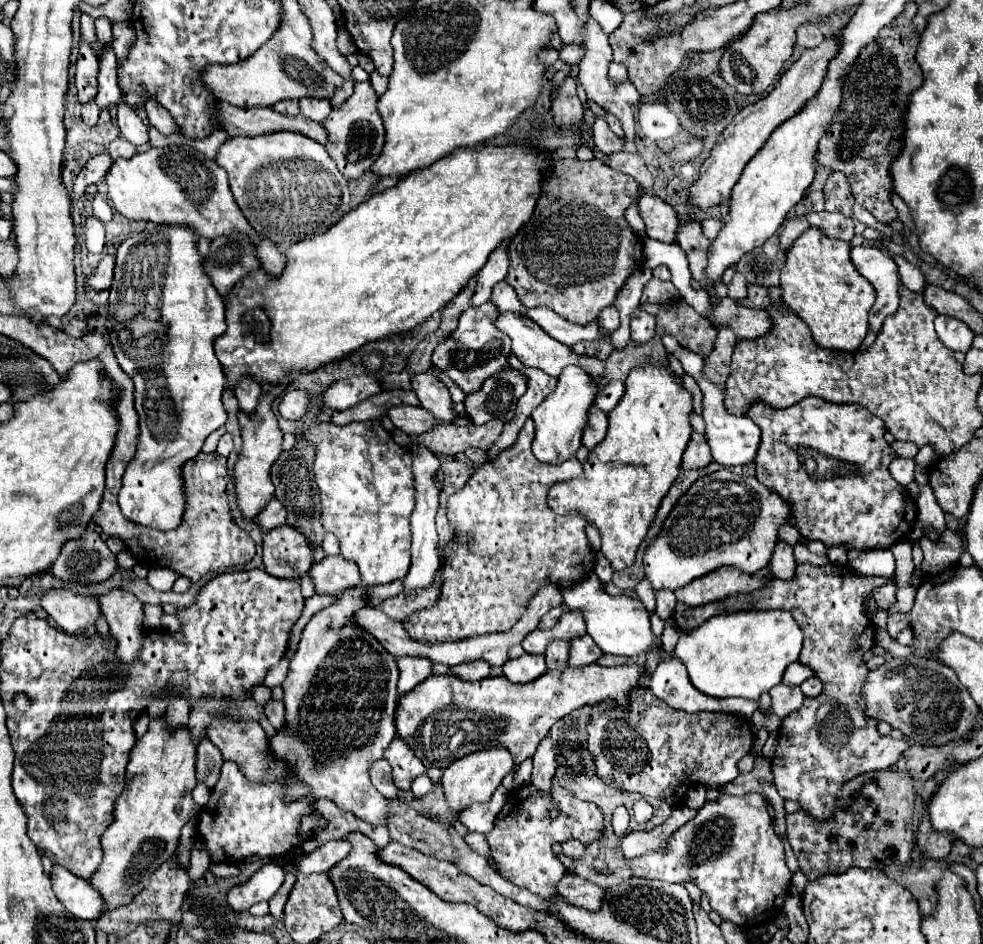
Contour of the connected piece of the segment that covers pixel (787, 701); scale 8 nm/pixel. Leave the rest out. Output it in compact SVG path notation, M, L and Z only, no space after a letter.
M778 684L774 690L770 690L772 696L772 714L786 718L790 712L798 710L802 706L804 694L798 686L786 686L786 684Z

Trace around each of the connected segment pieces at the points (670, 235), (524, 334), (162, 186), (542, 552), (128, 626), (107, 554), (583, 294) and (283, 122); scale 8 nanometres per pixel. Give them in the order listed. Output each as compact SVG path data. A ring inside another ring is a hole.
M652 194L642 196L638 200L638 208L640 208L640 216L646 224L648 238L672 244L676 238L676 228L678 228L678 216L676 216L674 208Z
M498 312L498 318L496 318L494 324L496 324L498 330L502 330L506 336L510 336L510 340L512 340L512 354L524 366L540 368L540 370L544 370L550 376L560 376L560 368L566 368L568 364L582 364L594 376L594 380L602 382L602 378L604 378L604 362L602 360L588 358L588 356L578 356L576 352L572 352L562 342L554 340L552 336L546 336L546 332L534 320L530 320L528 316L522 316L522 314L516 314L516 312Z
M150 148L148 152L136 154L130 160L116 160L110 172L104 176L104 182L108 188L106 194L114 208L130 220L144 220L166 226L186 226L208 240L230 236L234 232L246 234L256 246L256 258L266 274L280 276L286 266L286 254L282 254L272 240L258 236L242 216L230 192L228 174L216 164L216 160L202 156L194 148Z
M528 418L518 434L516 444L506 452L502 452L502 456L498 456L498 460L494 460L492 464L480 466L470 476L466 486L448 498L446 516L450 522L452 540L444 548L446 564L442 568L444 576L442 592L434 608L416 612L414 616L406 618L404 628L406 632L410 632L414 640L442 644L442 642L458 642L474 634L508 632L520 620L522 612L526 610L526 604L530 602L530 596L538 592L546 576L554 576L558 588L568 588L594 570L596 558L584 532L586 522L580 516L558 518L554 516L554 512L550 512L546 504L546 492L550 490L550 484L580 476L582 464L578 462L576 456L564 460L558 466L542 464L532 454L532 442L534 442L534 420Z
M112 588L98 598L98 604L110 624L110 634L118 640L118 656L124 662L136 660L142 648L144 604L124 588Z
M86 530L78 540L62 546L60 556L52 564L56 578L64 582L102 582L116 570L116 556L110 552L98 532Z
M554 160L534 216L528 224L524 224L524 228L520 228L520 232L508 246L510 268L506 282L516 290L522 306L550 306L552 310L556 310L556 314L574 324L590 324L606 306L612 306L626 278L644 264L642 240L632 232L630 224L624 218L626 208L636 200L638 182L626 174L612 170L602 160Z
M218 102L216 112L218 112L218 124L224 132L228 132L228 136L258 136L276 130L290 130L290 132L300 132L316 142L322 144L326 142L322 124L308 120L302 114L284 116L268 106L238 108L228 102Z

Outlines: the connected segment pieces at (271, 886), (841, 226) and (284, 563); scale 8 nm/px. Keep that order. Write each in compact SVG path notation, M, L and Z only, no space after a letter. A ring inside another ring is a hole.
M278 864L262 866L246 884L228 892L228 904L236 912L248 910L252 904L270 900L284 882L284 868Z
M812 212L806 218L828 238L850 242L854 236L854 222L840 212Z
M278 526L264 534L264 570L276 578L300 578L312 566L312 548L294 526Z

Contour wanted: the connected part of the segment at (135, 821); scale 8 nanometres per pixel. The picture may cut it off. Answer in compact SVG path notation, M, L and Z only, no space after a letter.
M164 716L150 720L148 732L132 748L126 772L126 788L114 804L114 822L106 828L106 832L100 838L104 858L98 870L94 872L94 876L90 878L90 886L96 892L100 892L104 900L102 912L128 906L134 900L134 896L138 896L148 886L152 872L158 870L160 864L166 862L176 852L182 826L200 814L200 806L192 800L192 790L198 780L196 780L196 756L194 756L196 748L190 740L190 732L188 728L176 728L174 732L170 732L166 724L168 720Z

